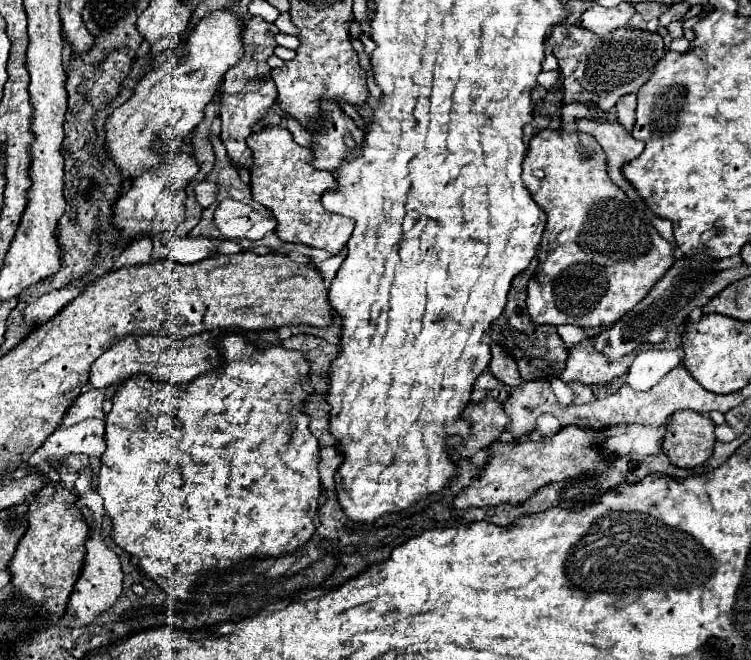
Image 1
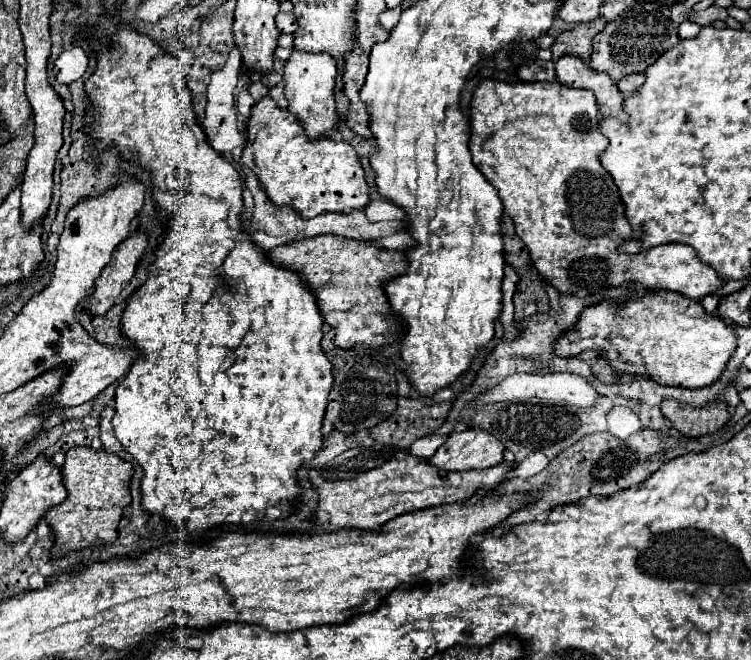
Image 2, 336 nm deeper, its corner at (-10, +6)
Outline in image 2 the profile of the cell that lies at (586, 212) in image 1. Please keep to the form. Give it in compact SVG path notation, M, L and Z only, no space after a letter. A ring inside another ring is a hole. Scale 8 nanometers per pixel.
M482 79L480 85L474 89L474 97L470 101L470 109L468 109L468 117L470 117L470 153L472 153L472 161L478 167L478 171L486 177L486 181L490 185L496 187L498 197L502 199L504 211L506 215L510 215L514 219L516 225L516 233L520 235L520 239L526 243L532 261L536 263L538 273L548 279L558 291L562 293L574 293L574 295L598 295L600 291L604 291L610 285L632 285L632 283L640 283L646 289L668 289L668 291L676 291L680 295L686 295L690 299L700 301L702 297L714 293L716 289L720 289L724 285L724 281L720 279L720 275L716 273L716 269L704 261L700 261L696 257L696 251L690 249L690 245L682 245L682 243L668 243L662 247L652 247L648 251L642 251L638 255L622 255L618 253L618 245L624 243L626 239L630 239L632 235L632 227L624 217L624 205L618 197L618 189L610 177L610 173L602 167L598 155L600 151L604 151L608 147L608 139L598 131L598 109L596 109L596 101L594 95L588 89L570 89L566 85L562 85L560 81L534 81L534 83L526 83L526 81L516 81L516 83L506 83L506 81L498 81L498 79Z

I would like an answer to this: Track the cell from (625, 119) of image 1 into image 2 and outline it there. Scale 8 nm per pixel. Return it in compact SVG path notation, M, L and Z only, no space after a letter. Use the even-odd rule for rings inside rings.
M634 73L634 75L626 75L626 77L622 77L616 85L618 85L618 89L622 91L624 97L630 97L642 83L644 83L644 75L642 75L642 73L640 73L640 75Z

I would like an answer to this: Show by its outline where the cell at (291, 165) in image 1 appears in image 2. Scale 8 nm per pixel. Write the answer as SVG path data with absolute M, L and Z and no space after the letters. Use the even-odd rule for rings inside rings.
M262 97L258 103L252 105L250 119L246 125L246 149L242 153L242 163L248 165L264 185L268 197L276 205L290 205L302 217L316 217L320 213L348 213L350 209L364 209L368 205L368 183L364 179L362 165L358 155L350 143L332 141L332 139L310 139L304 133L298 117L292 115L288 109L282 109L270 97Z

